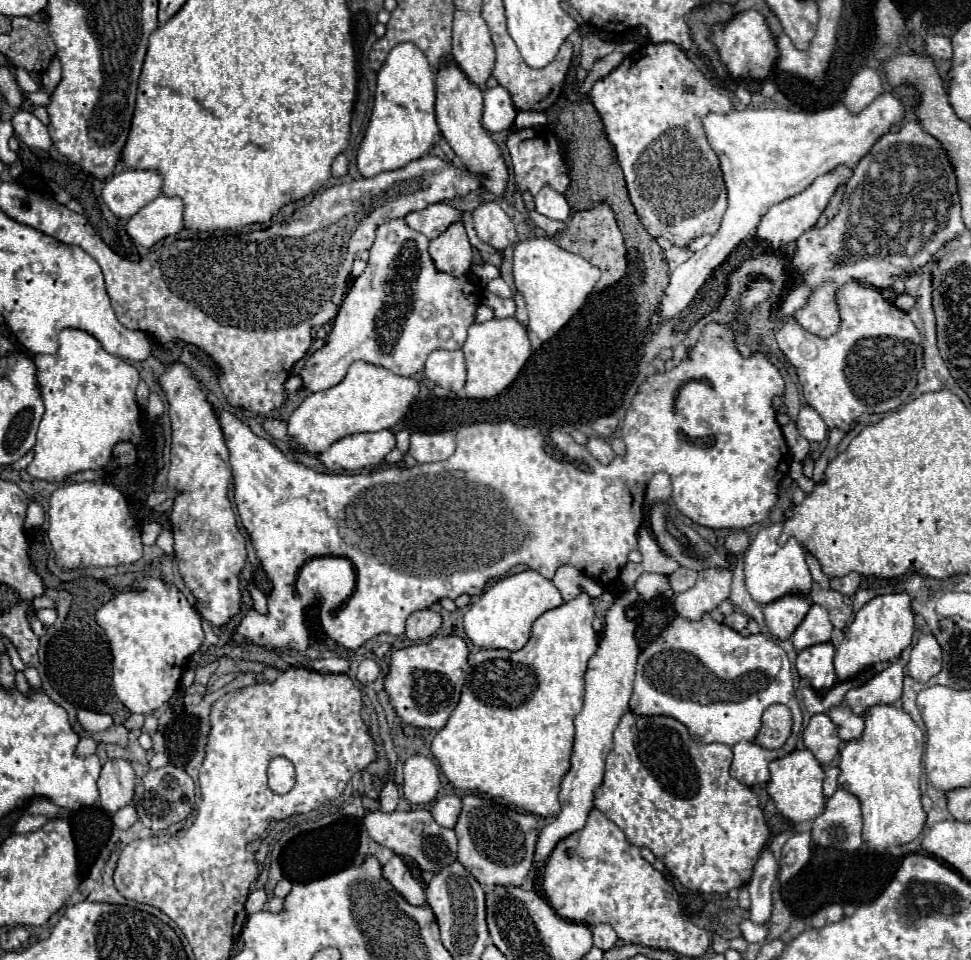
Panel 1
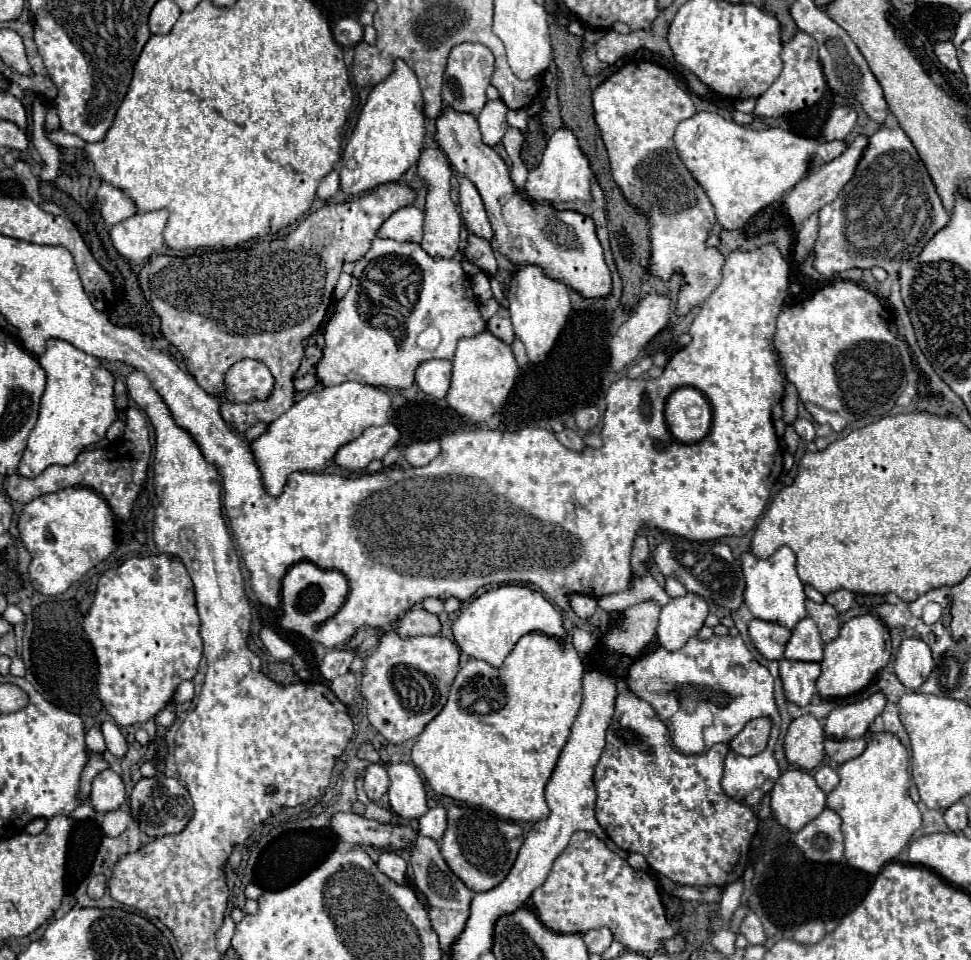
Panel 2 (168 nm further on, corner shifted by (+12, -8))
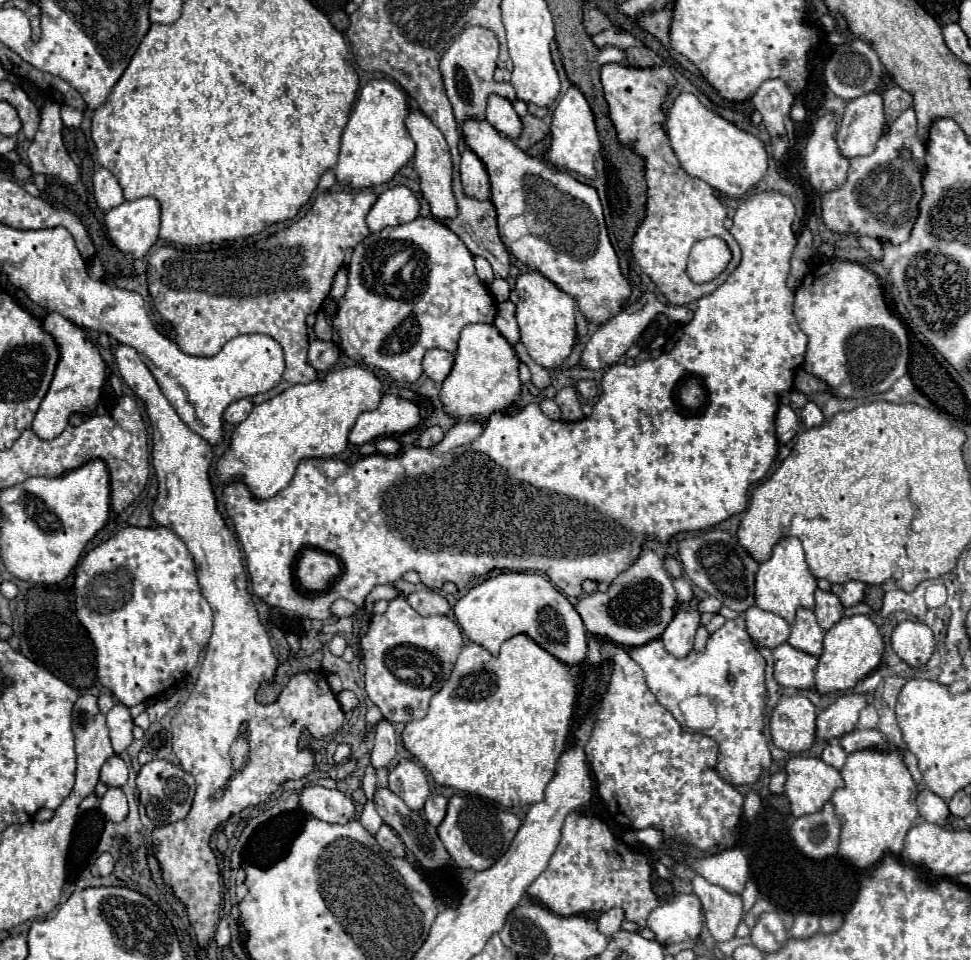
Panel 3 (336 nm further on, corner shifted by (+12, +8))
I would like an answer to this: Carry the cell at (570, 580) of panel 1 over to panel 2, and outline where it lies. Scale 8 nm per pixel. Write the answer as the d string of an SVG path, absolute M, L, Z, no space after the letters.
M572 594L572 596L568 596L568 602L570 602L570 608L572 608L572 610L578 614L578 618L582 618L582 620L588 620L588 618L594 614L596 600L590 598L590 596Z

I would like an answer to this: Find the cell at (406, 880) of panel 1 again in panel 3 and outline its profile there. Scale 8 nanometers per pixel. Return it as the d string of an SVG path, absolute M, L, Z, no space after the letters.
M382 824L380 826L380 830L378 830L378 834L376 834L376 842L384 848L384 850L388 850L392 856L404 856L404 850L406 850L406 846L404 846L404 842L394 834L394 830L388 826L388 824Z

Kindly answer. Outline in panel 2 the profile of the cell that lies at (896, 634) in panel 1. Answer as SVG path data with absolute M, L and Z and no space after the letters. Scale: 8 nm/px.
M876 614L854 616L840 628L838 638L834 638L824 646L824 658L820 662L822 674L816 680L818 694L822 698L836 698L862 690L874 678L874 674L886 666L890 656L892 656L892 640L884 620Z

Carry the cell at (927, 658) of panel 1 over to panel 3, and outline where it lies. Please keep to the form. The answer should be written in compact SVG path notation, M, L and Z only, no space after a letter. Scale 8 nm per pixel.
M900 622L892 632L892 650L906 664L922 668L934 652L934 634L922 622Z

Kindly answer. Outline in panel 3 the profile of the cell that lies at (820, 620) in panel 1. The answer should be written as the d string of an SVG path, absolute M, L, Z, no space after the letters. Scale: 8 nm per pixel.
M800 608L796 612L796 620L792 624L792 634L788 638L788 644L806 654L820 656L822 640L824 640L824 630L818 626L814 612L808 608Z

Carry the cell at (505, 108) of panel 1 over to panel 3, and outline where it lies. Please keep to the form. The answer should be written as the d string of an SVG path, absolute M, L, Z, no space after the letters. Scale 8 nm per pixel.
M490 96L488 98L488 112L486 120L504 136L508 138L518 138L522 134L522 120L514 112L510 100L502 96Z

